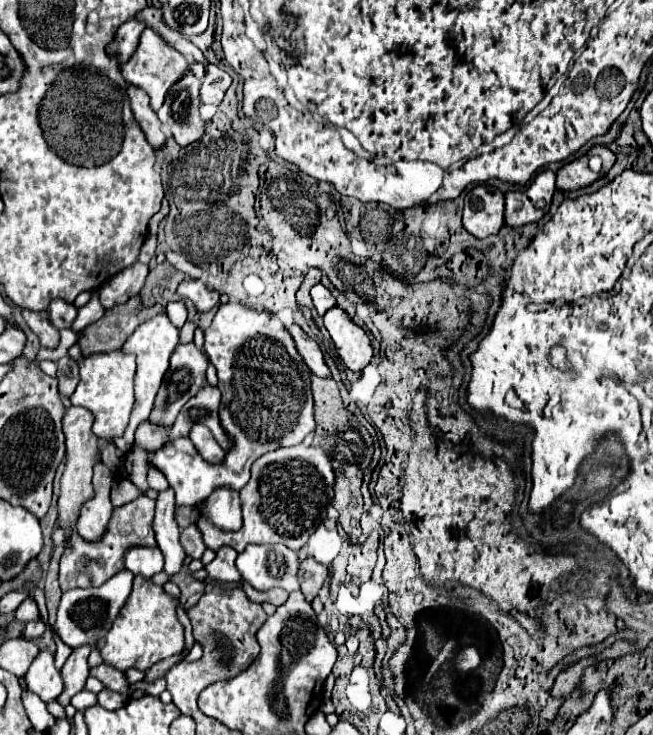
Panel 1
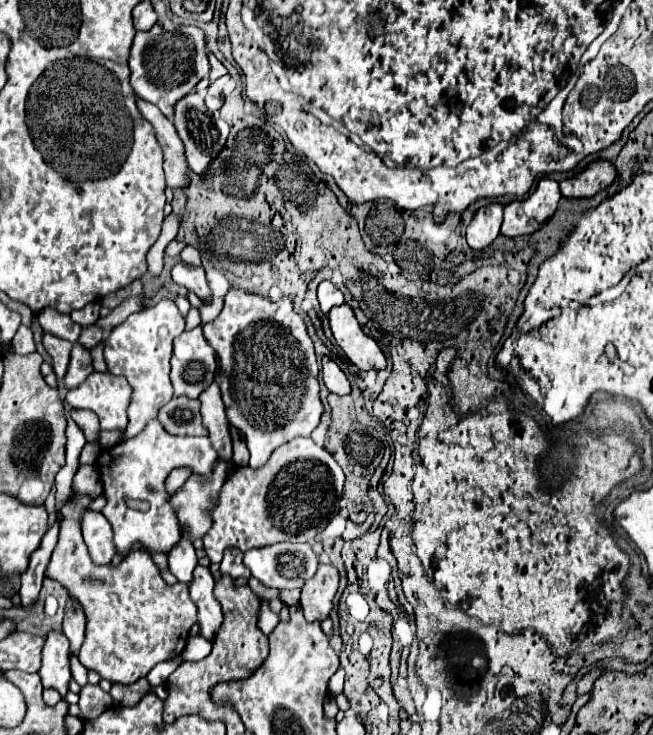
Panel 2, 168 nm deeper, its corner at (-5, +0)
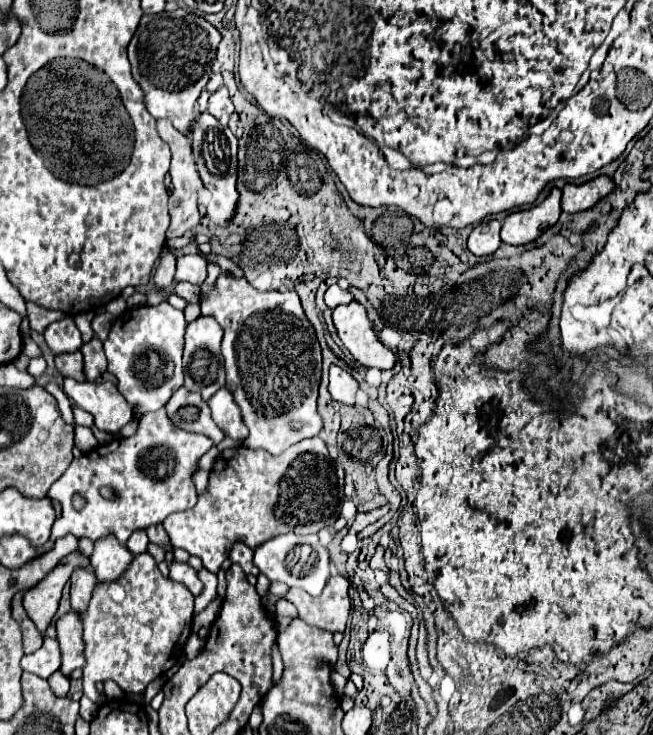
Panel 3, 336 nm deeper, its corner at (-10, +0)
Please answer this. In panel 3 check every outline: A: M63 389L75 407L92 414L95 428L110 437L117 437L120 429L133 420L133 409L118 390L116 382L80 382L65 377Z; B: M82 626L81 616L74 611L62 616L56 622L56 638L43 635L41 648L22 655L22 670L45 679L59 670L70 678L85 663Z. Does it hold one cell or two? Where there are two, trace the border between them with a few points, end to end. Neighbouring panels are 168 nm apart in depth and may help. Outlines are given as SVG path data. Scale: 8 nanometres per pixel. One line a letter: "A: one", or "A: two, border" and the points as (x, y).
A: one
B: two, border (56, 638), (60, 652), (59, 669)

